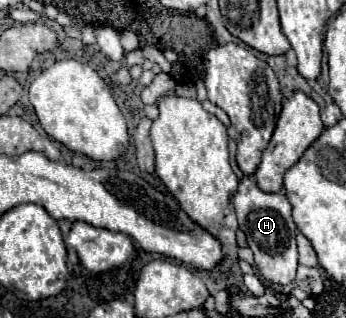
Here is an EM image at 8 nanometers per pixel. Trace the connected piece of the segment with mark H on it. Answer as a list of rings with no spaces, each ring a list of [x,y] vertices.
[[[243,174],[239,188],[233,196],[233,206],[237,210],[239,228],[247,236],[247,244],[255,256],[257,274],[275,286],[291,286],[297,270],[297,244],[295,234],[297,226],[291,218],[291,204],[281,192],[263,192],[251,174]]]

